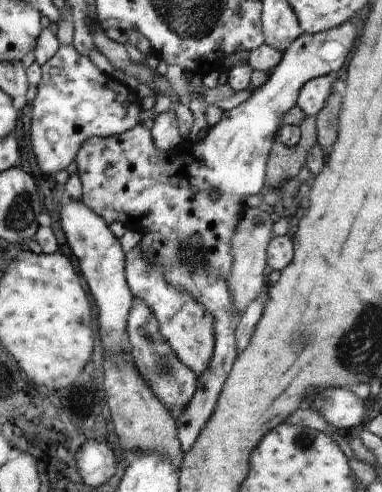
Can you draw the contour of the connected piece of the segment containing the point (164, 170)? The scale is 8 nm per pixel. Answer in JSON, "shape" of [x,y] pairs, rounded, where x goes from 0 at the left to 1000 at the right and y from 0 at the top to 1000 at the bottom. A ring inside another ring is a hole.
{"shape":[[[919,37],[919,45],[908,43],[903,49],[893,53],[877,55],[874,59],[861,59],[856,65],[846,65],[846,69],[809,69],[793,67],[788,75],[783,75],[767,89],[741,106],[741,114],[736,122],[720,132],[720,138],[712,138],[712,144],[704,148],[704,161],[694,173],[675,179],[673,185],[657,189],[657,195],[639,207],[631,209],[623,217],[607,220],[602,226],[584,226],[579,232],[579,244],[560,252],[542,266],[537,280],[505,285],[503,276],[492,276],[471,291],[463,291],[453,301],[432,307],[411,305],[406,301],[406,293],[401,293],[401,285],[395,283],[395,266],[372,250],[364,250],[364,256],[351,256],[348,262],[330,264],[327,270],[314,274],[301,274],[298,278],[238,278],[228,283],[212,297],[212,303],[204,305],[202,319],[194,321],[196,333],[202,335],[202,354],[209,358],[209,368],[215,374],[215,396],[212,411],[223,419],[233,421],[233,427],[257,435],[275,451],[285,451],[291,443],[296,443],[296,427],[312,435],[327,435],[340,443],[340,449],[351,451],[351,457],[369,467],[374,474],[372,486],[366,490],[366,498],[372,506],[403,526],[411,526],[429,541],[429,563],[435,571],[450,581],[458,583],[469,591],[490,591],[510,610],[521,612],[539,624],[542,632],[550,632],[563,646],[563,681],[568,681],[568,707],[560,709],[558,732],[550,736],[547,748],[537,752],[537,756],[526,758],[516,770],[516,785],[503,805],[503,811],[495,815],[495,821],[476,833],[476,839],[461,848],[463,864],[466,864],[466,888],[474,892],[476,915],[479,919],[500,913],[516,898],[529,874],[545,862],[552,846],[560,841],[560,833],[568,829],[571,809],[581,801],[581,793],[592,780],[602,764],[602,756],[620,728],[620,689],[615,687],[615,677],[620,675],[623,659],[628,654],[628,642],[620,632],[613,630],[607,616],[605,593],[599,593],[599,585],[594,581],[594,565],[602,561],[605,539],[610,537],[607,512],[602,508],[599,488],[615,472],[618,459],[631,449],[631,439],[636,439],[636,431],[641,427],[639,411],[631,409],[634,402],[652,398],[652,394],[670,396],[683,382],[691,382],[688,370],[694,370],[694,329],[699,329],[699,317],[704,317],[704,305],[709,305],[709,293],[715,293],[715,285],[720,285],[720,272],[725,272],[725,264],[730,264],[730,240],[741,240],[741,232],[757,224],[757,215],[772,215],[780,207],[783,191],[788,191],[788,183],[793,175],[798,175],[801,167],[809,167],[830,157],[843,157],[861,150],[880,150],[880,146],[908,126],[908,118],[914,118],[914,110],[919,110],[919,102],[924,102],[924,93],[929,93],[929,81],[935,81],[935,53],[929,53],[929,41],[935,37]],[[558,386],[573,386],[579,398],[568,402],[568,407],[552,407],[552,390]]]}

